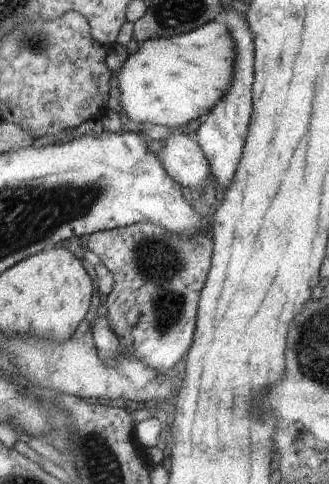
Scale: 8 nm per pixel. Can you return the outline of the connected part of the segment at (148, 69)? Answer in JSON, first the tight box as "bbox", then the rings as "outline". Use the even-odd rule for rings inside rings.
{"bbox":[114,19,235,128],"outline":[[[220,19],[173,38],[151,38],[143,41],[143,44],[138,46],[137,52],[129,54],[121,70],[114,75],[115,80],[119,80],[117,88],[121,110],[133,122],[161,124],[168,128],[189,124],[209,114],[215,108],[215,104],[229,92],[233,78],[233,60],[235,60],[233,38]]]}

